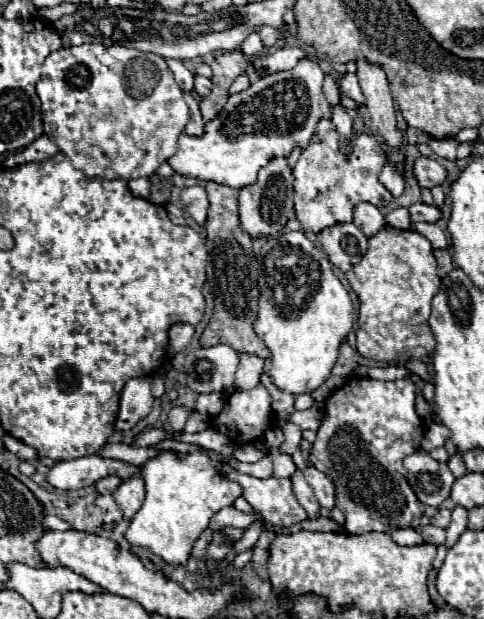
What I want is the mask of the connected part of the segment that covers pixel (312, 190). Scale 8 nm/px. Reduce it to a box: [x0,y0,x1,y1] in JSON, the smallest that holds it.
[294,120,392,232]

